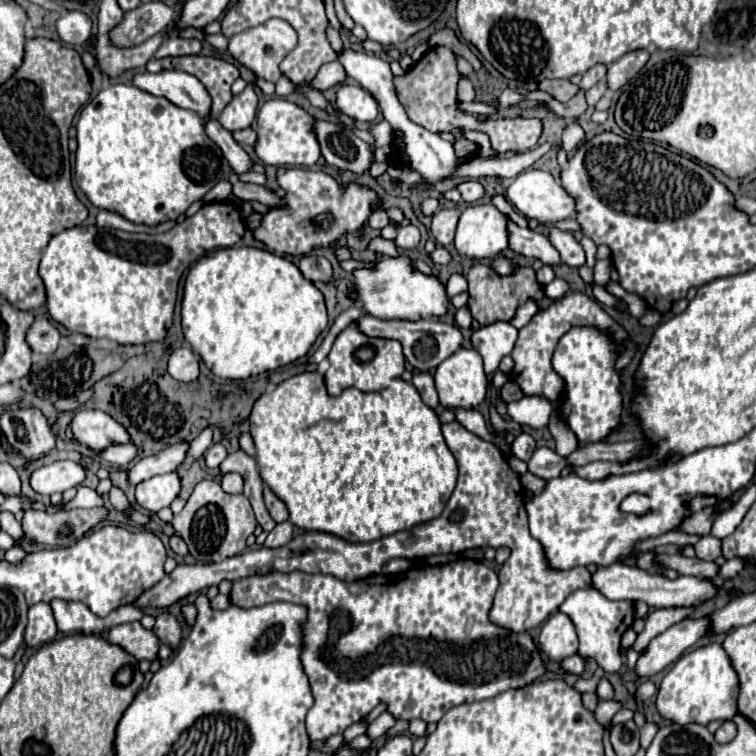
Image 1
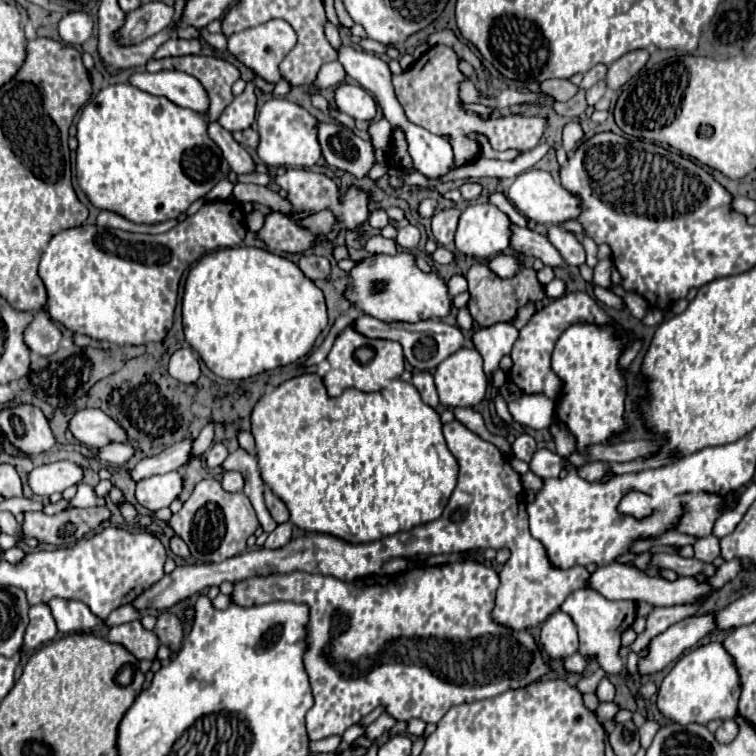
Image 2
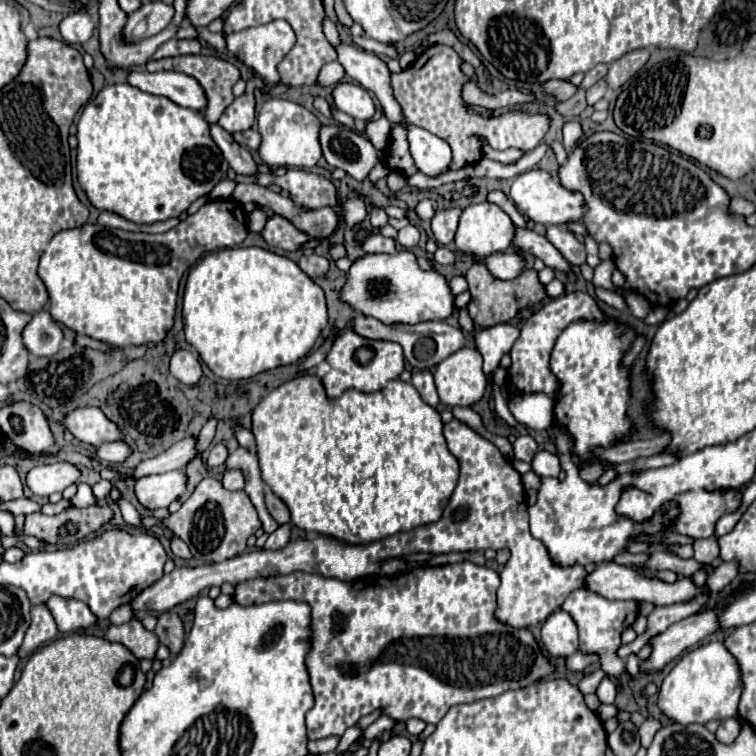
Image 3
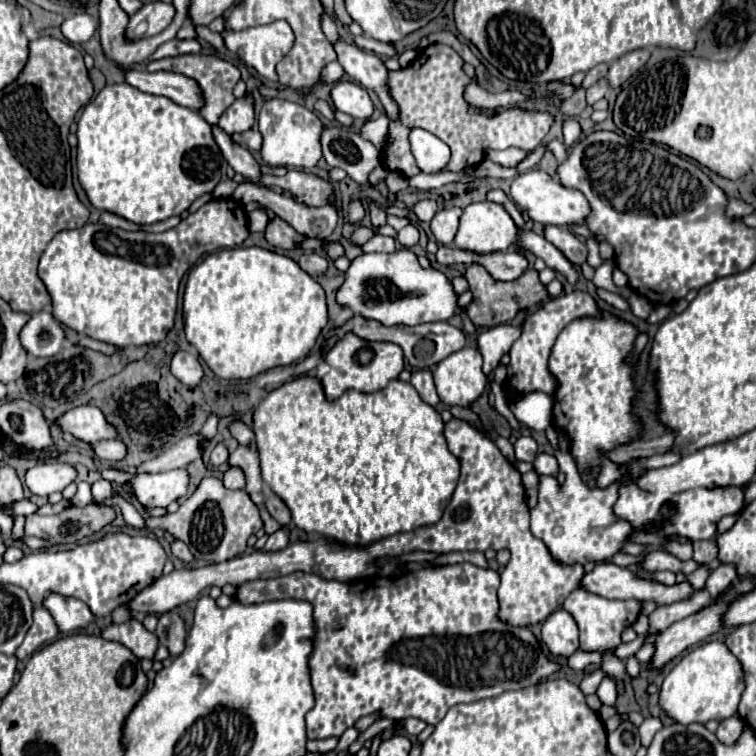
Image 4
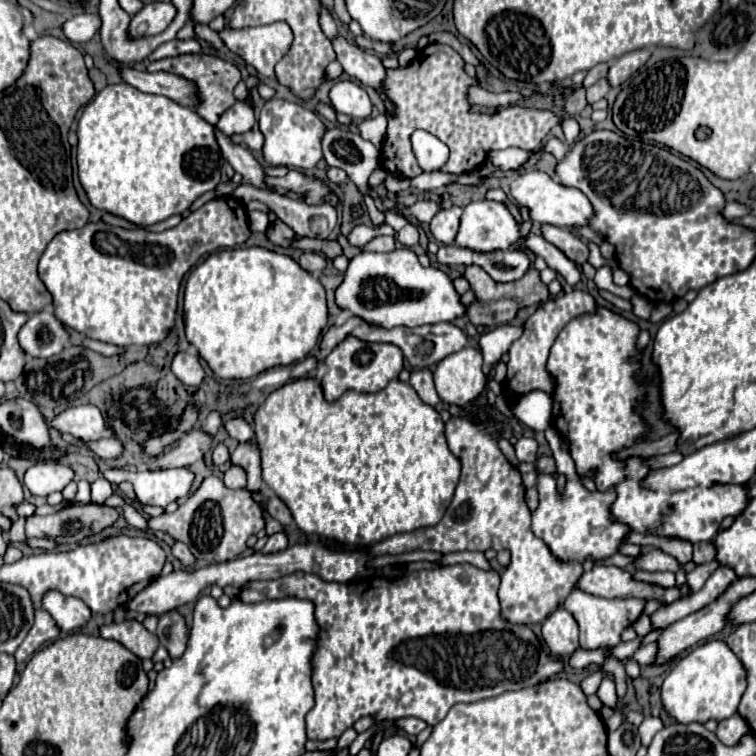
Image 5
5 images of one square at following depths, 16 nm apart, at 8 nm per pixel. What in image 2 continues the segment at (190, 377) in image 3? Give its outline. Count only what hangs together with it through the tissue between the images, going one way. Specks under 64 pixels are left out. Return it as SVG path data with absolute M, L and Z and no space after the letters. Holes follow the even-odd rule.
M184 346L184 348L176 350L176 352L170 356L168 372L170 372L170 376L174 376L178 382L192 384L192 382L196 382L198 376L200 376L200 362L198 362L198 358L194 356L194 352L192 352L188 346Z

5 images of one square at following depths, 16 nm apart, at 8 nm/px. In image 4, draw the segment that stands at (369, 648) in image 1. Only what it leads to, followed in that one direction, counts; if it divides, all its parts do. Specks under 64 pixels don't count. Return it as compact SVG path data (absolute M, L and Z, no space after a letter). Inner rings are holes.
M470 562L462 564L448 564L448 566L436 566L436 568L420 568L420 570L408 570L394 576L370 576L364 580L354 582L338 582L338 580L326 580L318 574L306 574L306 572L294 572L288 576L268 578L268 580L248 580L236 588L234 600L240 604L260 604L266 600L306 600L312 604L312 618L314 618L314 646L308 656L308 668L312 678L312 688L316 696L314 708L306 714L306 728L310 740L324 740L330 736L342 736L342 732L356 724L358 718L380 712L380 716L392 718L392 720L406 720L406 718L420 718L426 724L438 724L446 712L454 704L462 702L476 702L484 698L500 696L508 690L520 690L526 686L532 686L540 682L542 678L554 674L558 666L542 652L538 640L530 632L530 628L512 628L510 624L504 624L502 620L496 620L496 590L500 586L500 576L492 568L480 568Z

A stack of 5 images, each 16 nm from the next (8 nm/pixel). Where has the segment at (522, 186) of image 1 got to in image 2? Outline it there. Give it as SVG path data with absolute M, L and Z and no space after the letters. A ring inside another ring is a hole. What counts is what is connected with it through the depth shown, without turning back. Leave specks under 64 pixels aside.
M528 170L528 172L522 172L514 178L510 190L508 190L508 200L518 208L518 212L522 212L526 218L532 218L540 224L558 224L558 222L564 222L568 218L578 218L580 210L578 210L578 196L572 196L570 192L566 192L560 182L556 182L552 178L550 172L544 172L544 170Z

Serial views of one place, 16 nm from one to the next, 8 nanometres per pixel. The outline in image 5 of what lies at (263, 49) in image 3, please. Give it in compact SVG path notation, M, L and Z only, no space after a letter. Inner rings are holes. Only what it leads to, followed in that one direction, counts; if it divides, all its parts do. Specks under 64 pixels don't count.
M272 22L266 26L232 30L224 28L220 32L224 44L230 52L238 54L246 64L254 66L262 76L276 80L274 66L292 46L292 30L284 22Z

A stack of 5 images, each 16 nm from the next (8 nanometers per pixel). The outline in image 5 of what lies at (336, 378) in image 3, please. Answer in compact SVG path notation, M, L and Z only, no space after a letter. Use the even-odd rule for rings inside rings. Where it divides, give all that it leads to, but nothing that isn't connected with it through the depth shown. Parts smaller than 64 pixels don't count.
M346 336L336 348L326 356L328 372L322 378L324 396L328 402L334 402L340 398L346 390L358 390L358 392L378 392L386 388L386 384L394 378L398 378L400 370L404 368L402 352L394 344L368 344L364 340L358 340L354 336Z

